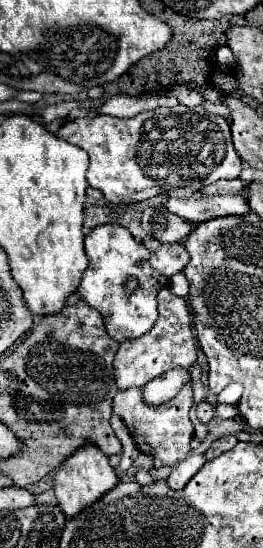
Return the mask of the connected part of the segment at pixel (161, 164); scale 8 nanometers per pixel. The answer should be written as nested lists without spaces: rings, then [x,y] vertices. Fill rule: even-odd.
[[[177,105],[173,109],[159,107],[153,111],[143,111],[131,119],[119,119],[111,115],[97,115],[93,119],[75,119],[65,123],[57,137],[79,145],[89,153],[91,165],[87,181],[91,187],[103,191],[105,199],[111,203],[139,203],[155,195],[169,197],[191,197],[205,185],[211,185],[219,179],[237,179],[241,173],[241,159],[233,149],[231,129],[225,117],[213,115],[203,107],[185,107]]]

